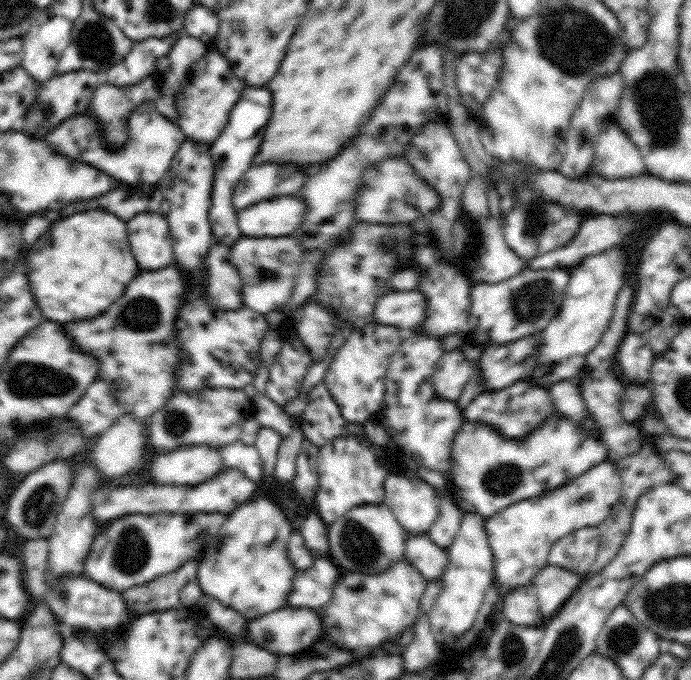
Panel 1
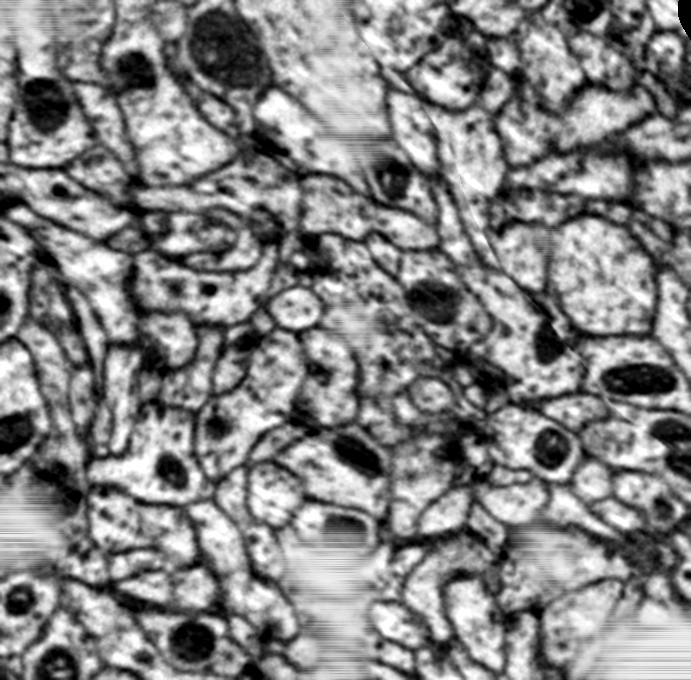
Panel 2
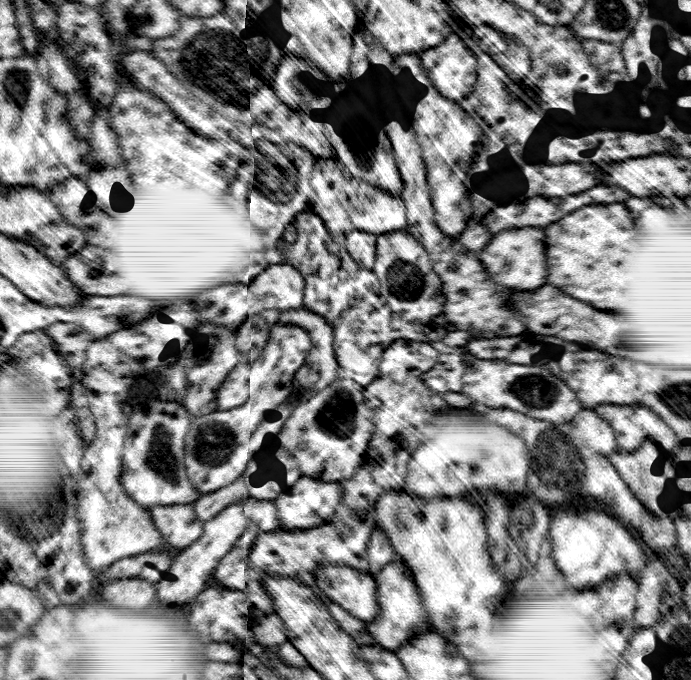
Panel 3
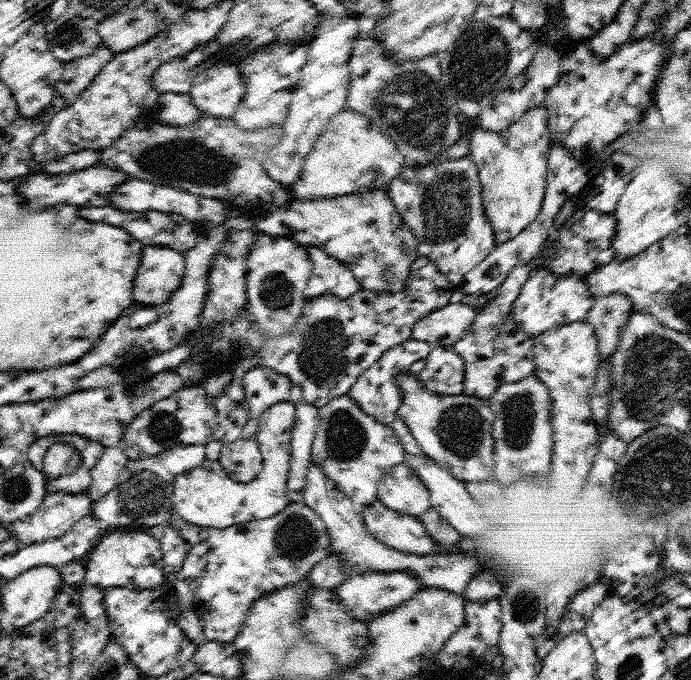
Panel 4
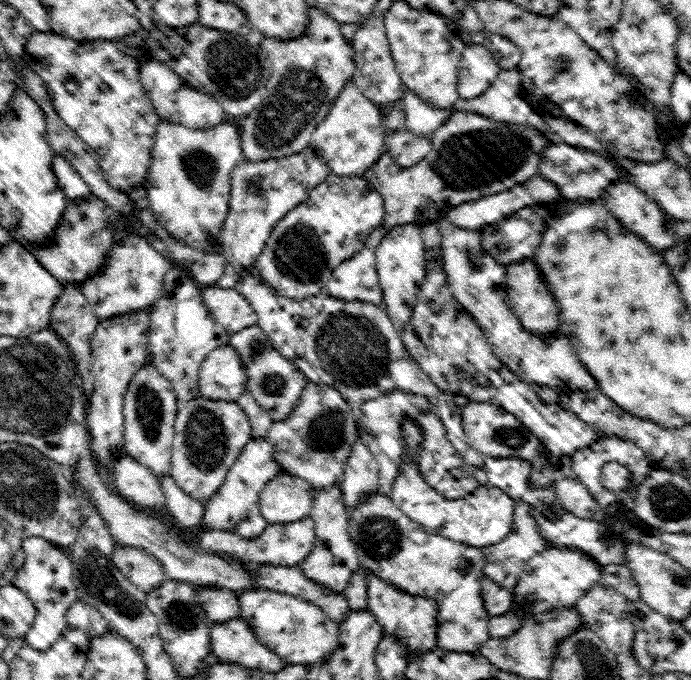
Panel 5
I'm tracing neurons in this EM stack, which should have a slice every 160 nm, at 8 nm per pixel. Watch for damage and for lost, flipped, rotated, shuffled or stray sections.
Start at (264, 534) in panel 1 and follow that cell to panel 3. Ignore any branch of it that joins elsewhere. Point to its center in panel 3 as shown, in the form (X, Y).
(400, 607)

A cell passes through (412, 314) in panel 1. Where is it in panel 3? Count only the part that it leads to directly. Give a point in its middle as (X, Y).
(283, 286)

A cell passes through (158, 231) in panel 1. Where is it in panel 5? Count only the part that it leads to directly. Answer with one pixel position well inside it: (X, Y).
(526, 293)

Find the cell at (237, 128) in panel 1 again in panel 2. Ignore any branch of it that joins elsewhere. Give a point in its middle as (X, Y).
(412, 127)

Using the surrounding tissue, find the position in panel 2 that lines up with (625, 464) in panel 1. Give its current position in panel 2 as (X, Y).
(85, 492)

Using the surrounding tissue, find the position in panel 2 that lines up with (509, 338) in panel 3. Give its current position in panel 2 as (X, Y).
(534, 388)

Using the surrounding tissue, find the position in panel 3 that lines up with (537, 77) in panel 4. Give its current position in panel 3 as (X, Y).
(145, 86)

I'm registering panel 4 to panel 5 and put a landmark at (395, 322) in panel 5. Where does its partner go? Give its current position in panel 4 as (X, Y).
(284, 321)

